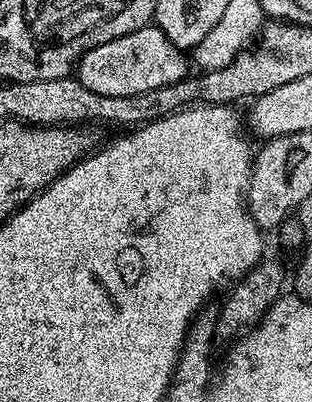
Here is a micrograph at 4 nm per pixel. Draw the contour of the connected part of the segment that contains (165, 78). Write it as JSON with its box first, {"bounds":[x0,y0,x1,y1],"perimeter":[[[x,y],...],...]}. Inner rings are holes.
{"bounds":[77,25,189,97],"perimeter":[[[148,25],[137,29],[133,33],[125,33],[125,37],[117,37],[113,41],[105,41],[105,45],[97,45],[93,49],[89,49],[79,58],[77,64],[77,77],[81,81],[81,85],[85,85],[85,89],[93,89],[93,93],[101,93],[105,97],[129,97],[129,93],[145,93],[145,89],[161,89],[161,85],[173,85],[177,81],[188,78],[187,63],[189,67],[189,59],[184,52],[179,50],[177,45],[173,45],[165,37],[165,33],[158,25]]]}

